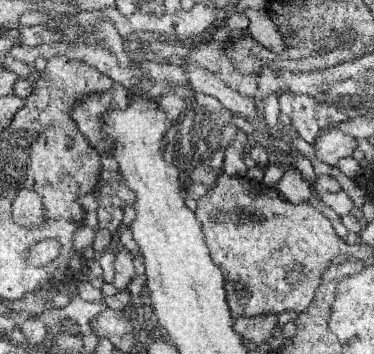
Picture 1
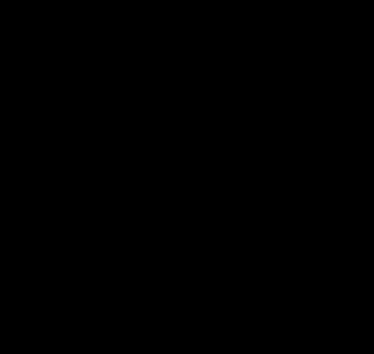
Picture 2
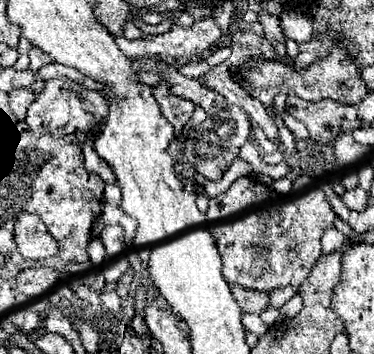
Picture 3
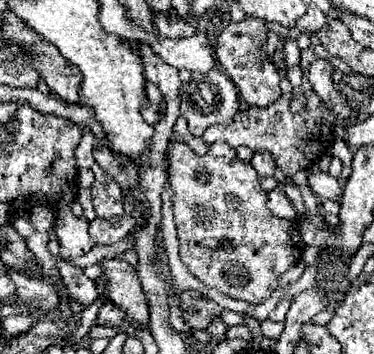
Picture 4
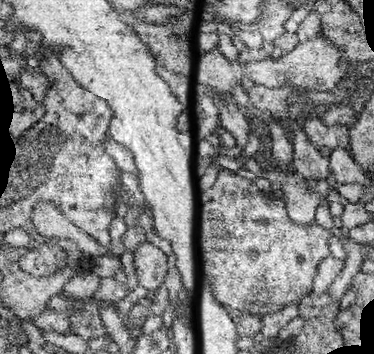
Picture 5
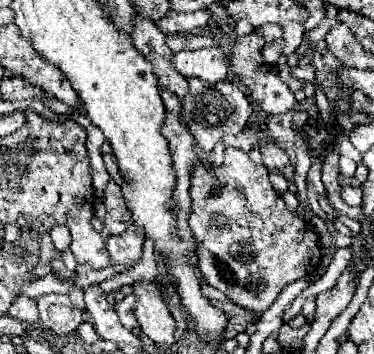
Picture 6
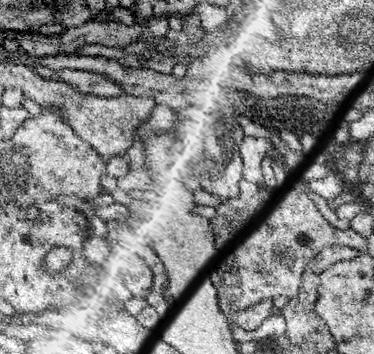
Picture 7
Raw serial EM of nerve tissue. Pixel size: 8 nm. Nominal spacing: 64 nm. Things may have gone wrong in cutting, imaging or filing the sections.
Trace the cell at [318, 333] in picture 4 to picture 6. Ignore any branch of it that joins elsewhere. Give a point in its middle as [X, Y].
[347, 353]

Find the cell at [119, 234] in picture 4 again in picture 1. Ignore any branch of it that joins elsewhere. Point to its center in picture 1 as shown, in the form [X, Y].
[125, 268]

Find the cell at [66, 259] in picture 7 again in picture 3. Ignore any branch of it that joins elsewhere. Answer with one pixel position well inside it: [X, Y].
[40, 282]

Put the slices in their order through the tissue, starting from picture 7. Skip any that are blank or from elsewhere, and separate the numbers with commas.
7, 1, 3, 5, 6, 4

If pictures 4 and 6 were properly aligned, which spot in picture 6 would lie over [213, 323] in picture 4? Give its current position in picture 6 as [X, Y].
[233, 332]

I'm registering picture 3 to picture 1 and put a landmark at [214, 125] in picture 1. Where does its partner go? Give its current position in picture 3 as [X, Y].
[222, 125]

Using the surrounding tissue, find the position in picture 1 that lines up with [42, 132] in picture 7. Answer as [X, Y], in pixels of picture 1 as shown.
[37, 122]

